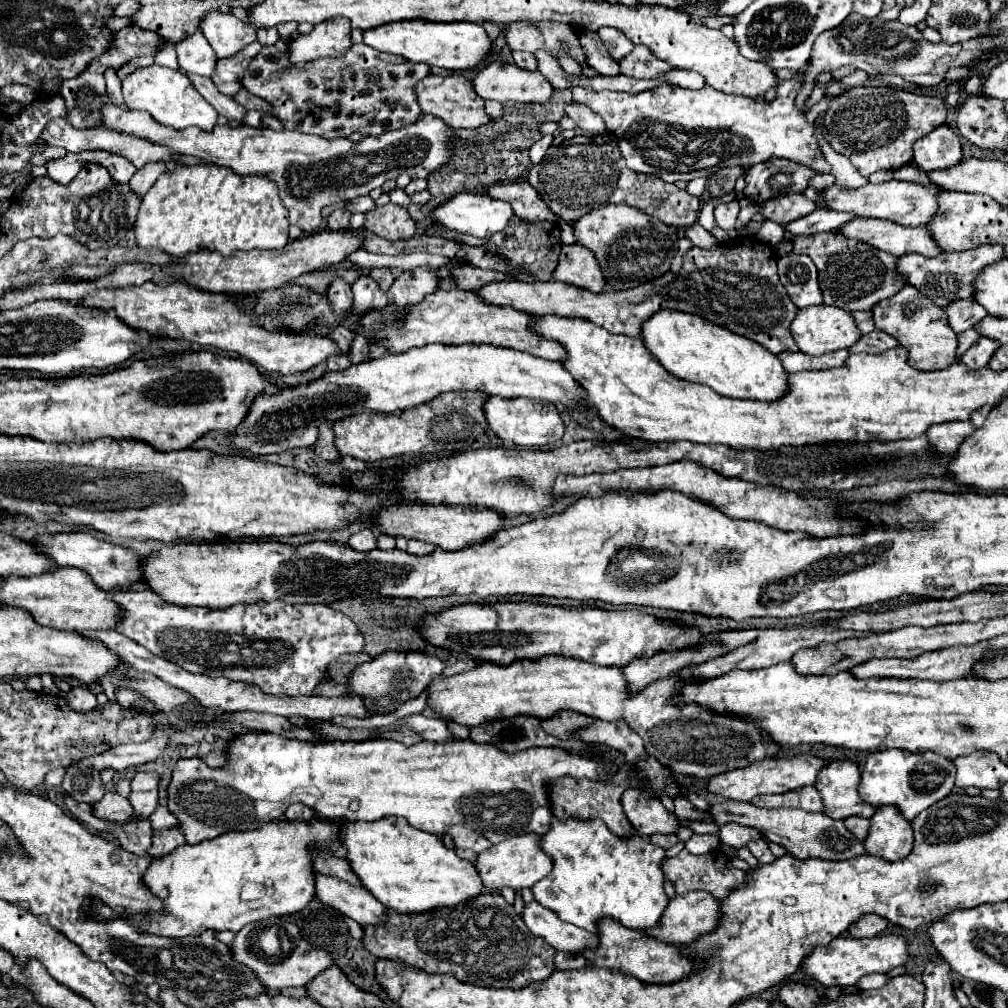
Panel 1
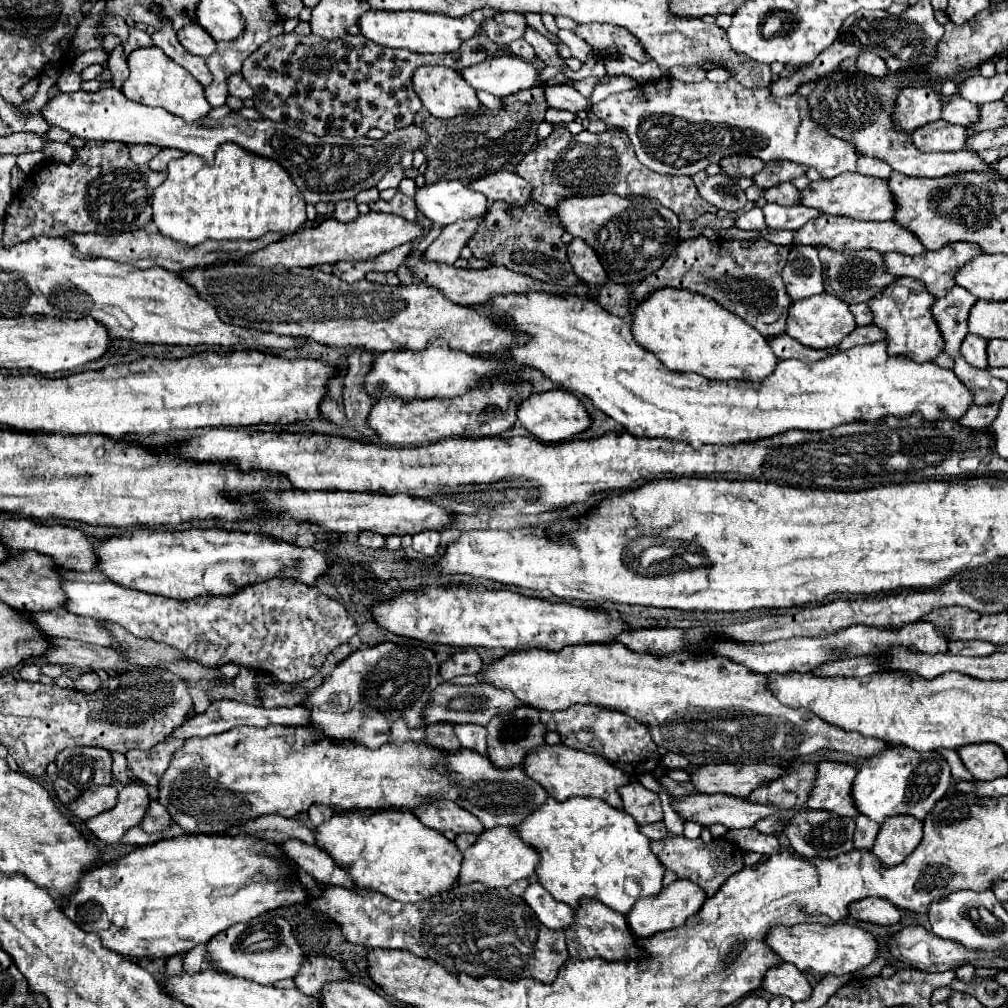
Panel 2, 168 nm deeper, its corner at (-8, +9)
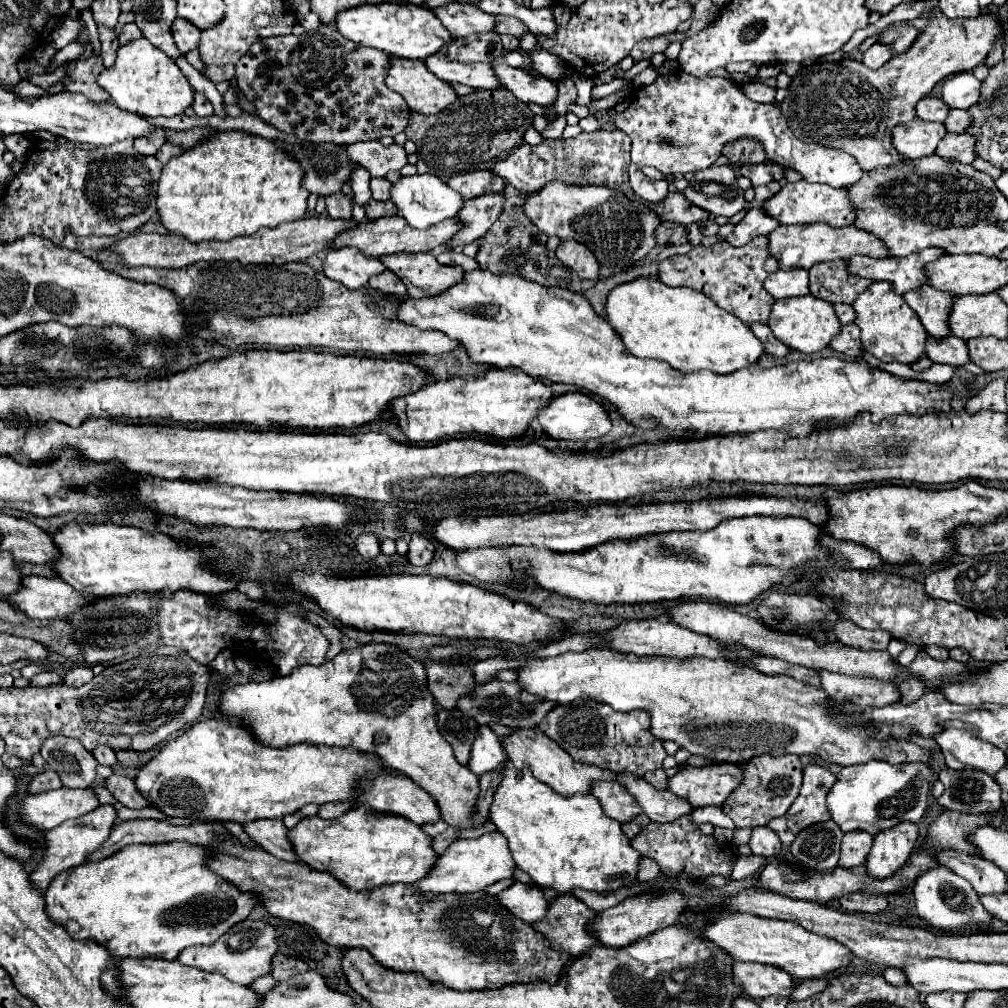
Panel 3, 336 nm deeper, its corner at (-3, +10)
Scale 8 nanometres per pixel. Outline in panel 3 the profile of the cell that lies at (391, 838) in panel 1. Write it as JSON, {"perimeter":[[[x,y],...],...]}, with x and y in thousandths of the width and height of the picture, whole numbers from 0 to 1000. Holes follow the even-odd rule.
{"perimeter":[[[364,798],[352,800],[332,813],[301,812],[289,821],[289,835],[301,857],[324,863],[340,879],[354,885],[392,875],[410,877],[422,871],[436,853],[436,847],[430,843],[430,831],[418,819],[386,806],[366,804],[364,808]]]}

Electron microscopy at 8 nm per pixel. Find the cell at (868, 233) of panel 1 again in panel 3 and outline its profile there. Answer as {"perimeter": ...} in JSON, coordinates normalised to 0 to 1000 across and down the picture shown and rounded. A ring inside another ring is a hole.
{"perimeter":[[[818,220],[813,222],[783,222],[769,226],[763,234],[763,248],[765,254],[769,254],[775,262],[775,266],[805,266],[811,260],[822,260],[830,256],[846,256],[850,252],[866,254],[866,256],[878,256],[882,252],[878,240],[870,236],[868,232],[862,232],[860,228],[854,228],[850,224],[836,224],[826,226]]]}

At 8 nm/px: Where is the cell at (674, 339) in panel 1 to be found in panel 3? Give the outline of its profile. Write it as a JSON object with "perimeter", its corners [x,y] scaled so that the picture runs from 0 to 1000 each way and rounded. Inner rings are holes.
{"perimeter":[[[632,276],[628,280],[610,284],[602,296],[602,317],[616,333],[618,341],[628,353],[634,355],[652,355],[660,357],[666,365],[674,369],[691,369],[703,367],[709,371],[723,371],[735,365],[743,365],[753,359],[759,351],[757,341],[749,335],[743,323],[739,323],[727,312],[721,312],[705,300],[699,292],[686,286],[668,286],[650,276]]]}

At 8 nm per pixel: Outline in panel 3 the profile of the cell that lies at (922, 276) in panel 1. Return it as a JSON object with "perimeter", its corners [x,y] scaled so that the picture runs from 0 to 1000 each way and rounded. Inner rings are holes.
{"perimeter":[[[920,246],[916,250],[908,250],[896,256],[864,256],[864,254],[848,254],[842,258],[840,266],[844,272],[864,278],[880,278],[886,282],[890,292],[900,292],[904,288],[912,288],[922,282],[918,264],[932,254],[938,254],[934,246]]]}

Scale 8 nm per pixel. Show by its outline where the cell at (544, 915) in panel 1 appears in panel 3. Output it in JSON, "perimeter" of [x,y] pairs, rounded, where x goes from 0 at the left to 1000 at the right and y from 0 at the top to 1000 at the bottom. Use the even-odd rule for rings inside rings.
{"perimeter":[[[511,875],[503,883],[499,883],[493,891],[513,911],[519,911],[521,915],[527,915],[527,917],[539,913],[545,905],[545,895],[541,893],[539,883],[531,877]]]}

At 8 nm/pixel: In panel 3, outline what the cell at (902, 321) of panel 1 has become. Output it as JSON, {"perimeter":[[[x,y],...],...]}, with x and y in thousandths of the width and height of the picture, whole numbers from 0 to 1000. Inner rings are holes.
{"perimeter":[[[866,280],[856,292],[852,292],[852,296],[846,300],[846,306],[850,310],[848,321],[854,325],[854,339],[858,349],[866,351],[874,359],[894,361],[906,361],[916,353],[922,333],[910,310],[902,306],[896,294],[888,292],[882,280]]]}

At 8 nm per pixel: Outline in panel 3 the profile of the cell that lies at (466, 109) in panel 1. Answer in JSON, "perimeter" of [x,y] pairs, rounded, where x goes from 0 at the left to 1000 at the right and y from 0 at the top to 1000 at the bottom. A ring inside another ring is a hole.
{"perimeter":[[[390,58],[388,60],[388,71],[382,77],[382,83],[388,89],[396,91],[410,111],[418,111],[418,113],[436,113],[455,97],[447,83],[436,79],[430,71],[424,69],[422,62],[408,62],[404,58]]]}

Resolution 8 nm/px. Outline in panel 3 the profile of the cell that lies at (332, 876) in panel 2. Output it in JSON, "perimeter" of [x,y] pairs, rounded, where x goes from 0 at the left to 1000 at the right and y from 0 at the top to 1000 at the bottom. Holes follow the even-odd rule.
{"perimeter":[[[281,813],[247,815],[243,819],[243,825],[273,851],[285,855],[297,855],[297,849],[287,833],[287,821],[281,817]]]}

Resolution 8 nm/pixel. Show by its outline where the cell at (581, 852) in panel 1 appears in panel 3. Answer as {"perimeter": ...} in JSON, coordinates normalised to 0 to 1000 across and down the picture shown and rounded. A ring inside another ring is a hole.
{"perimeter":[[[503,760],[485,812],[505,833],[505,843],[513,859],[537,881],[551,883],[553,887],[564,887],[570,881],[610,885],[632,875],[636,847],[626,839],[616,817],[600,808],[588,788],[559,792],[535,776],[527,764]]]}

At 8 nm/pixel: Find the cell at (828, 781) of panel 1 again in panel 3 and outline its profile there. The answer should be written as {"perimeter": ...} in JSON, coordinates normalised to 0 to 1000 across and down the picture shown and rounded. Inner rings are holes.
{"perimeter":[[[803,758],[797,764],[797,780],[785,802],[775,810],[761,817],[777,837],[785,837],[789,827],[809,815],[818,815],[824,812],[824,806],[820,804],[818,792],[824,780],[830,776],[830,770],[826,770],[820,762]]]}

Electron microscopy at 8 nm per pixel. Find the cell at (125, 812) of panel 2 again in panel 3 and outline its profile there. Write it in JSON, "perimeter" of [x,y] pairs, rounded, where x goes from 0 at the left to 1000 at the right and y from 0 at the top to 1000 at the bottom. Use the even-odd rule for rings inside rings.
{"perimeter":[[[100,798],[98,802],[94,802],[92,806],[76,812],[76,813],[66,813],[63,815],[59,821],[53,821],[47,825],[47,845],[43,855],[35,861],[35,865],[31,867],[31,875],[39,875],[39,879],[43,879],[43,883],[47,883],[49,875],[63,863],[70,861],[70,859],[78,859],[86,853],[86,849],[96,843],[110,827],[110,821],[116,815],[116,804],[110,798]]]}

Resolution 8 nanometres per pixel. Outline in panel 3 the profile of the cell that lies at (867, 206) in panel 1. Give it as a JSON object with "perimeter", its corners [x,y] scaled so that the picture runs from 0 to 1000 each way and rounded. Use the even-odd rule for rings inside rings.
{"perimeter":[[[799,179],[781,181],[773,192],[763,196],[757,206],[763,208],[765,214],[773,216],[775,222],[805,222],[805,220],[820,220],[824,224],[842,224],[850,218],[848,202],[844,200],[840,187],[826,187],[820,183],[805,183]]]}

